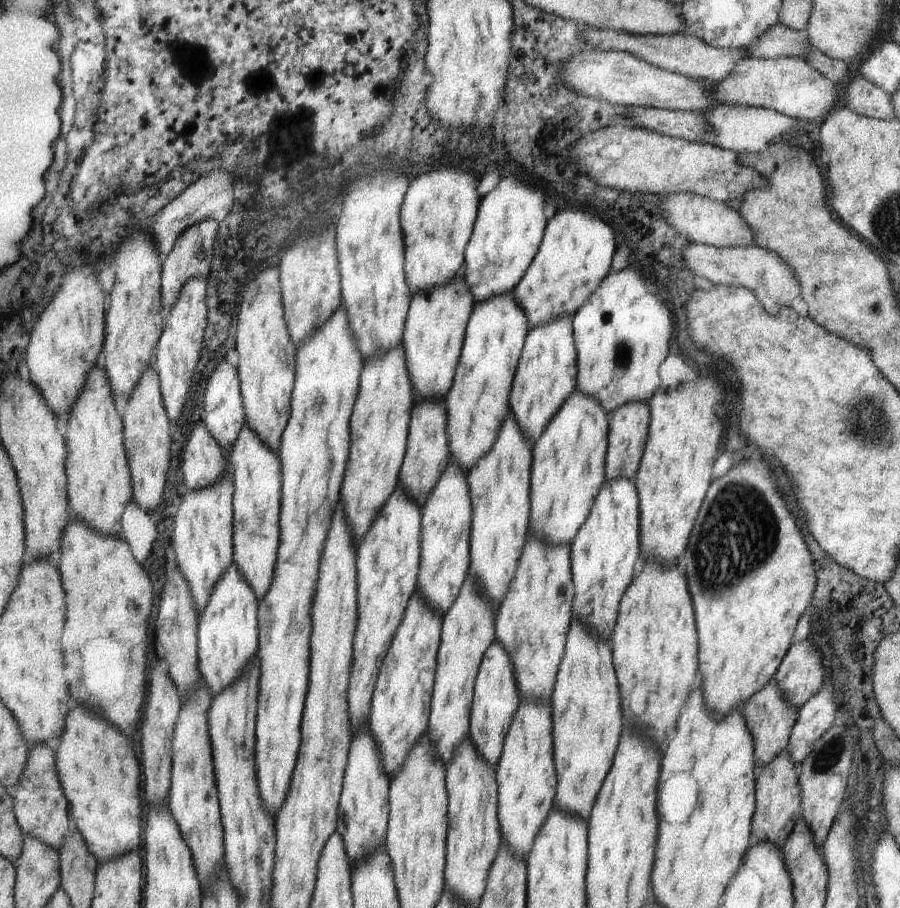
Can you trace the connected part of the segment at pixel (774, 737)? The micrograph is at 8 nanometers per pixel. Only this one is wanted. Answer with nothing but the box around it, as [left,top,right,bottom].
[738,680,797,770]

